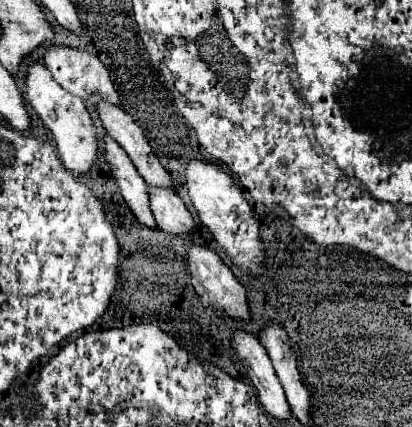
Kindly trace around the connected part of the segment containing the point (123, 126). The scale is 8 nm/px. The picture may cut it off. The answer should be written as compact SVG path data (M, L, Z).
M101 103L99 117L101 117L107 133L129 155L129 159L133 161L133 165L137 167L141 177L147 181L147 185L161 187L161 189L175 189L171 175L159 163L159 159L155 157L141 127L131 119L131 115L127 111L123 111L121 107L113 107L109 103Z

